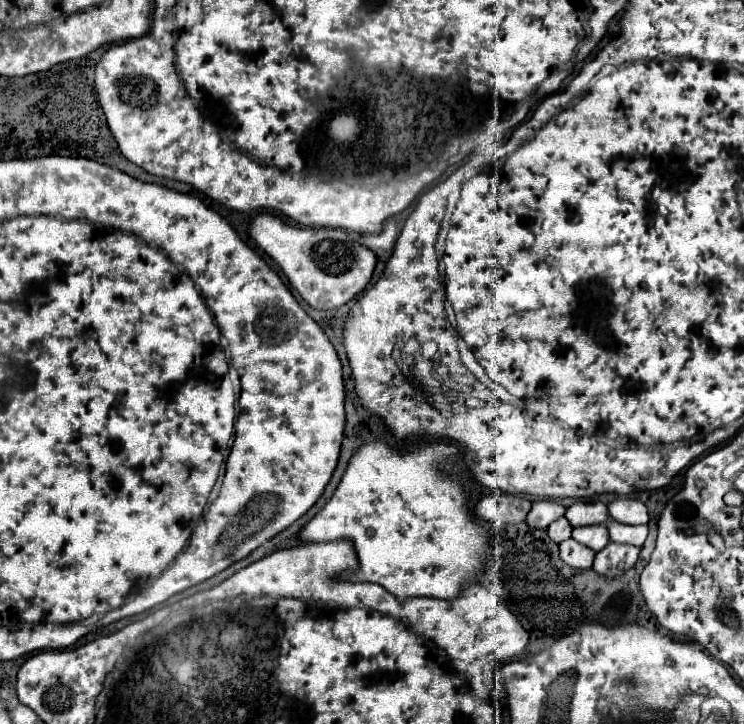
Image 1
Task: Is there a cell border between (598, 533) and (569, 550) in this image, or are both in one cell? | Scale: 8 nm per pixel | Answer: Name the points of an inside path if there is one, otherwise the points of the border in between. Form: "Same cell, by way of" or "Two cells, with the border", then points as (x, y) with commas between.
Two cells, with the border (571, 538), (578, 541), (578, 543), (582, 543), (582, 545), (586, 545), (586, 547), (589, 547), (590, 549), (593, 549), (597, 552)

